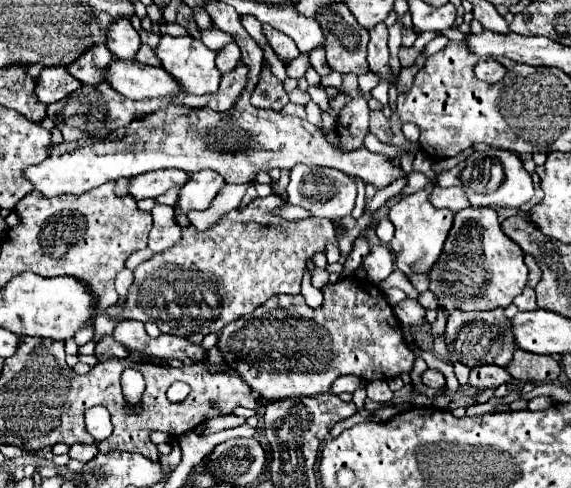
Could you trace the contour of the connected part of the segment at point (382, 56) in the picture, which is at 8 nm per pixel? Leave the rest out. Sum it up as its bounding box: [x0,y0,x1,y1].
[367,22,393,82]

